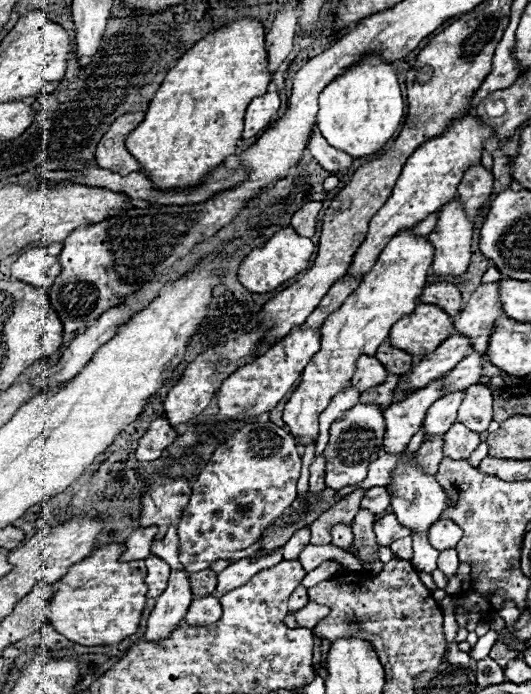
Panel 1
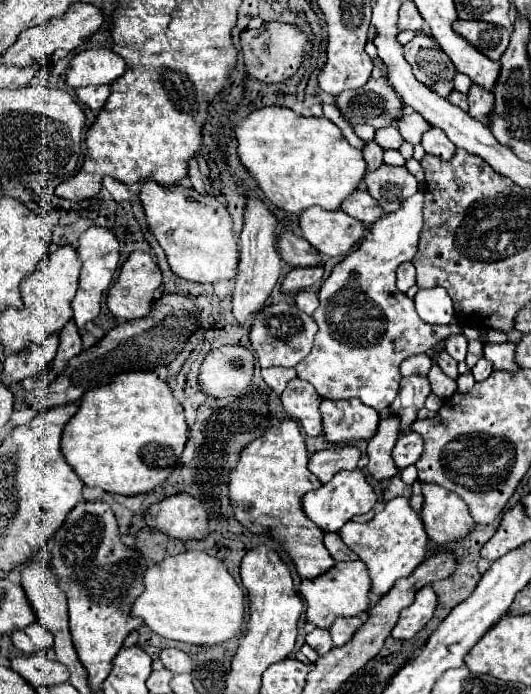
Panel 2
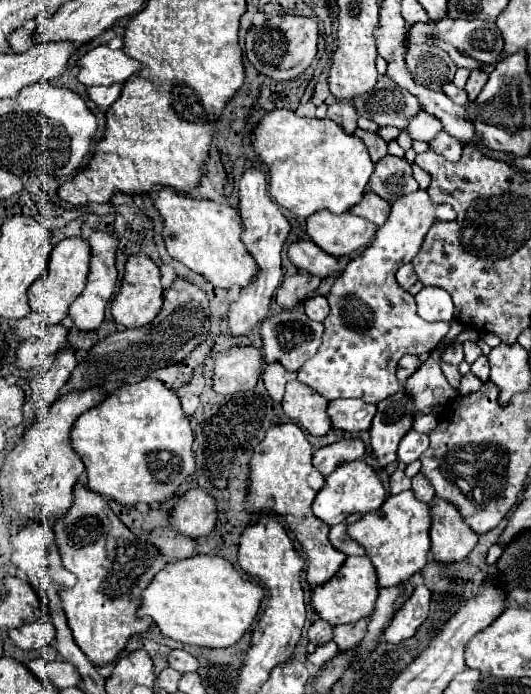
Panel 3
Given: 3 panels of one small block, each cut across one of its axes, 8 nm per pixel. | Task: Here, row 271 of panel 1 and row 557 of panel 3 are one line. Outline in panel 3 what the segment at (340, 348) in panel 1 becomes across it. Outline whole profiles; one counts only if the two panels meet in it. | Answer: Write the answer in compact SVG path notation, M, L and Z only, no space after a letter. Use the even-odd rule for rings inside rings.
M408 490L396 496L388 496L378 510L364 514L358 522L350 524L348 534L366 548L366 554L376 568L378 584L396 586L426 566L430 552L430 526L430 506L416 500L414 492Z

